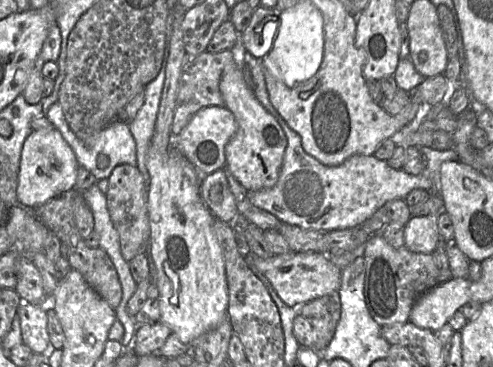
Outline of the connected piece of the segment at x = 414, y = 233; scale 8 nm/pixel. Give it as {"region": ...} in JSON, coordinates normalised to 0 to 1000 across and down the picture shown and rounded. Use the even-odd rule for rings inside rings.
{"region":[[[890,583],[834,589],[819,613],[819,670],[844,687],[876,689],[892,659]]]}

